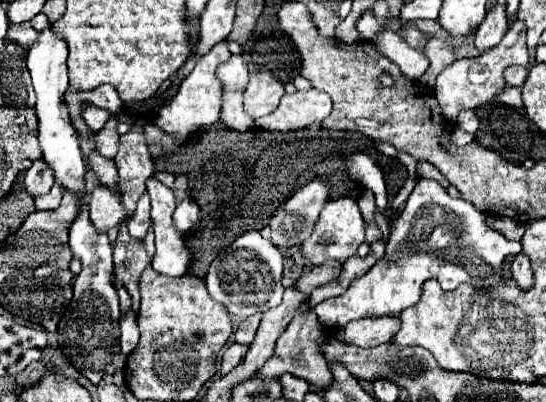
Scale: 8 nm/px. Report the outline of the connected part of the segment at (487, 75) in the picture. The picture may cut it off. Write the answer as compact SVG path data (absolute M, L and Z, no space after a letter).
M514 21L514 25L508 29L500 45L496 49L490 49L488 53L482 53L474 59L456 59L450 67L446 67L438 79L436 79L436 99L442 107L442 113L446 119L458 117L460 111L464 109L476 109L482 105L488 105L494 101L498 93L506 89L504 81L504 69L510 65L528 65L528 49L526 49L526 39L524 39L524 23Z

